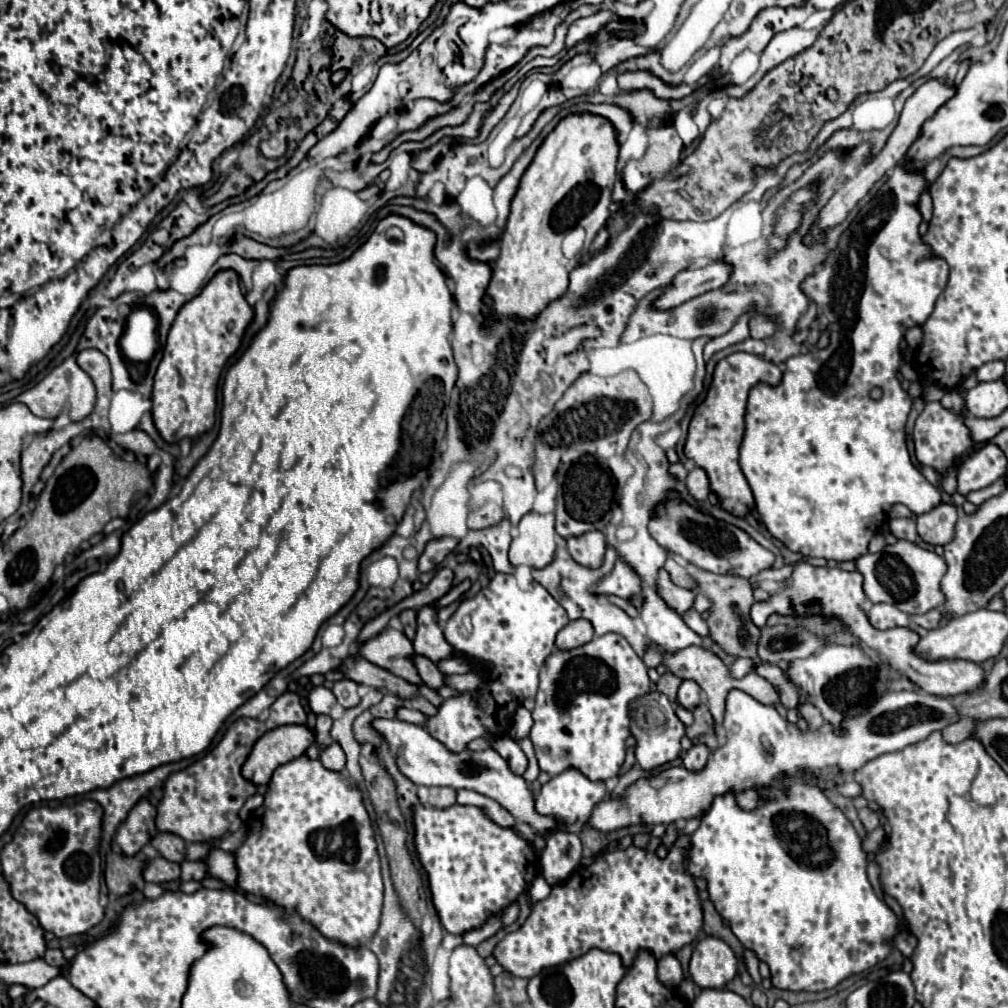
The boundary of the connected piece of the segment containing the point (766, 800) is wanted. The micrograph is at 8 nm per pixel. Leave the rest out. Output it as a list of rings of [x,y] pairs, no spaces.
[[[793,781],[791,785],[785,785],[785,787],[781,787],[781,785],[757,787],[757,795],[759,795],[761,803],[759,803],[759,807],[755,807],[751,811],[745,811],[737,805],[735,791],[727,791],[723,795],[713,797],[709,811],[705,811],[705,815],[701,817],[699,829],[691,835],[691,851],[689,851],[689,873],[693,877],[707,879],[707,891],[711,895],[715,909],[719,911],[721,917],[725,917],[729,921],[729,927],[731,927],[733,935],[739,939],[739,943],[745,949],[751,949],[759,961],[765,961],[769,965],[773,987],[785,989],[785,991],[833,989],[843,979],[857,975],[857,973],[873,967],[875,963],[883,961],[891,953],[891,947],[893,947],[891,941],[895,939],[895,935],[901,933],[901,929],[905,929],[905,923],[883,903],[883,899],[879,899],[875,895],[875,891],[867,879],[867,853],[863,851],[861,837],[857,835],[857,831],[853,829],[849,819],[843,815],[843,811],[837,805],[833,805],[823,795],[823,791],[819,787],[809,787],[799,781]]]

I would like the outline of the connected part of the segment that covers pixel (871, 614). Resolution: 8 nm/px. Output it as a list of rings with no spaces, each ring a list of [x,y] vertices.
[[[885,603],[871,605],[867,611],[867,617],[875,629],[891,629],[891,627],[907,627],[909,625],[907,613],[899,611],[895,605],[885,605]]]

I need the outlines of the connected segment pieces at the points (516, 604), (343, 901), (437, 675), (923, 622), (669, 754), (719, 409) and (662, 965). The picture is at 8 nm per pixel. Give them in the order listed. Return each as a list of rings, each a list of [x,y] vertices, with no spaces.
[[[497,573],[487,587],[473,599],[465,599],[455,615],[445,623],[445,639],[463,657],[483,661],[487,667],[487,683],[475,695],[481,699],[477,705],[471,693],[445,699],[435,717],[427,719],[425,729],[431,737],[441,741],[451,753],[467,749],[469,741],[481,735],[497,735],[511,727],[511,717],[523,699],[535,697],[539,685],[539,669],[553,653],[555,635],[569,623],[565,609],[533,581],[529,589],[521,589],[513,575]]]
[[[307,755],[277,767],[267,785],[263,807],[251,813],[247,829],[249,835],[245,843],[233,851],[237,865],[235,885],[239,889],[263,897],[287,913],[297,913],[323,937],[345,947],[371,943],[379,929],[383,905],[381,863],[373,837],[373,823],[363,805],[363,795],[343,771],[325,769],[321,759],[309,759]]]
[[[417,655],[415,665],[417,665],[417,671],[419,671],[419,675],[421,675],[421,679],[427,687],[441,689],[445,685],[445,675],[439,671],[439,667],[433,661],[429,661],[427,657]]]
[[[933,609],[933,611],[929,611],[929,613],[921,615],[921,617],[911,617],[911,619],[913,619],[917,625],[921,625],[923,629],[937,629],[939,623],[941,623],[941,619],[943,619],[943,615],[941,615],[939,609]]]
[[[647,693],[631,703],[631,735],[637,739],[635,757],[639,767],[645,771],[653,771],[655,767],[671,763],[679,757],[679,739],[685,735],[685,727],[677,719],[669,699],[663,693]]]
[[[733,353],[715,365],[711,385],[703,401],[695,407],[689,423],[689,433],[683,447],[685,457],[695,461],[695,465],[707,473],[709,487],[717,495],[721,509],[725,509],[727,513],[739,519],[745,519],[755,507],[751,489],[737,461],[741,437],[745,431],[743,417],[745,417],[747,395],[751,387],[755,387],[757,383],[767,383],[771,387],[777,387],[781,383],[781,377],[783,373],[775,363],[769,363],[763,357],[749,355],[749,353]]]
[[[665,955],[657,963],[657,977],[665,987],[679,987],[679,983],[683,981],[683,971],[675,955]]]

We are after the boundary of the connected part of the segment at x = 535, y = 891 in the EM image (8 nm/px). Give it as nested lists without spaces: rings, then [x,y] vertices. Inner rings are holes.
[[[537,877],[531,885],[531,903],[537,903],[537,901],[545,899],[549,895],[549,891],[551,891],[551,887],[545,883],[545,879]]]

